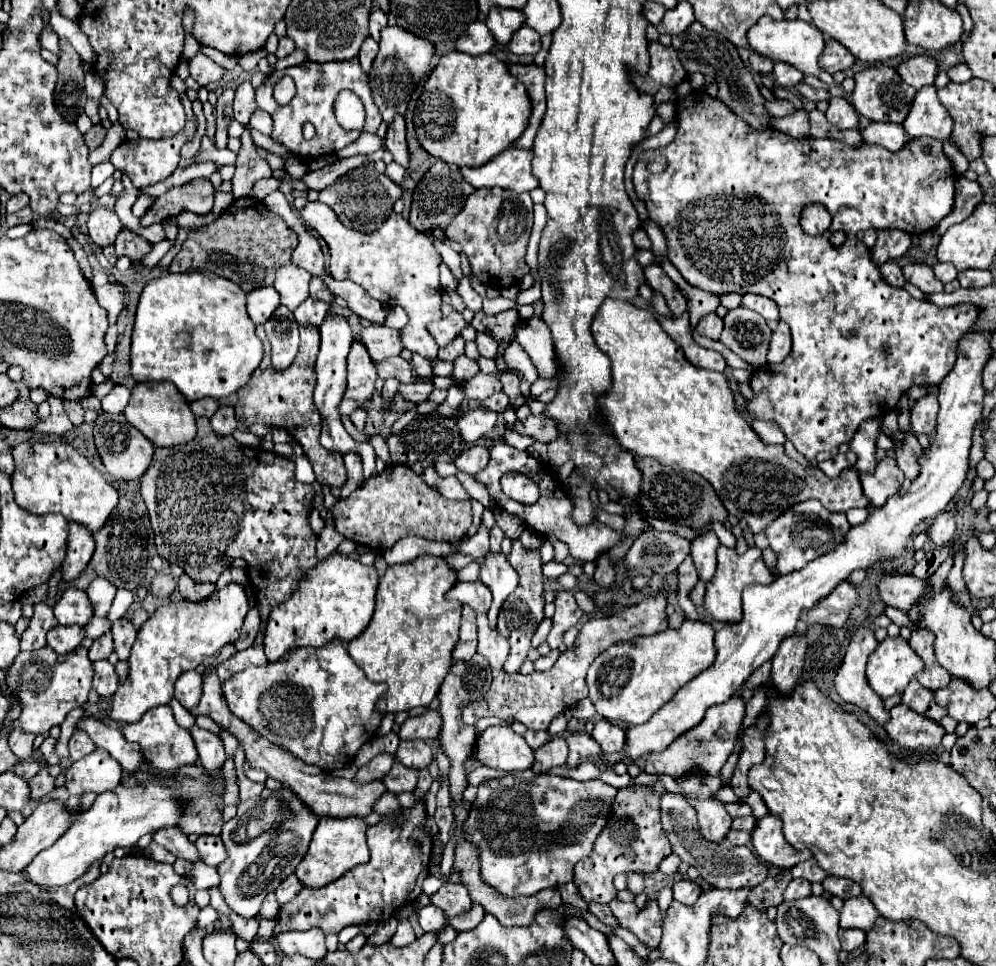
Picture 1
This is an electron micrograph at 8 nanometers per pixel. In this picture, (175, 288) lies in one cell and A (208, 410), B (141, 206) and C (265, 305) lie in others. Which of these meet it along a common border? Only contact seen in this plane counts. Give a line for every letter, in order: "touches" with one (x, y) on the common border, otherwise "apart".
A: touches (205, 397)
B: apart
C: touches (247, 311)

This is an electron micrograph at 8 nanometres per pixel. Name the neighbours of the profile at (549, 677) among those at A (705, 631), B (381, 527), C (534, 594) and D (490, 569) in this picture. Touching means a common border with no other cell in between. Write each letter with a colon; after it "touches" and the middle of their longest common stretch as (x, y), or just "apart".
A: touches (613, 645)
B: apart
C: touches (507, 653)
D: touches (487, 622)

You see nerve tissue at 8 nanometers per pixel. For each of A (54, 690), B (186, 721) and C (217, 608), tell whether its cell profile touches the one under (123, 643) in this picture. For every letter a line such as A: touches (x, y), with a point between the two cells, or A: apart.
A: apart
B: apart
C: touches (132, 645)

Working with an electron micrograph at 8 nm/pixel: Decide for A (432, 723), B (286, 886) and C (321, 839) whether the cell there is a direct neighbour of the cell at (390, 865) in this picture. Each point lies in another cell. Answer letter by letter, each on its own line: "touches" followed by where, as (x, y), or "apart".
A: apart
B: touches (293, 897)
C: touches (349, 869)

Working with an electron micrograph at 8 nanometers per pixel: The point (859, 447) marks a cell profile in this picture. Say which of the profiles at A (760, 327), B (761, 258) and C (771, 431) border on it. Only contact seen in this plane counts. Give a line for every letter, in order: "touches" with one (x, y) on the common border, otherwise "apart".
A: apart
B: touches (859, 425)
C: apart

